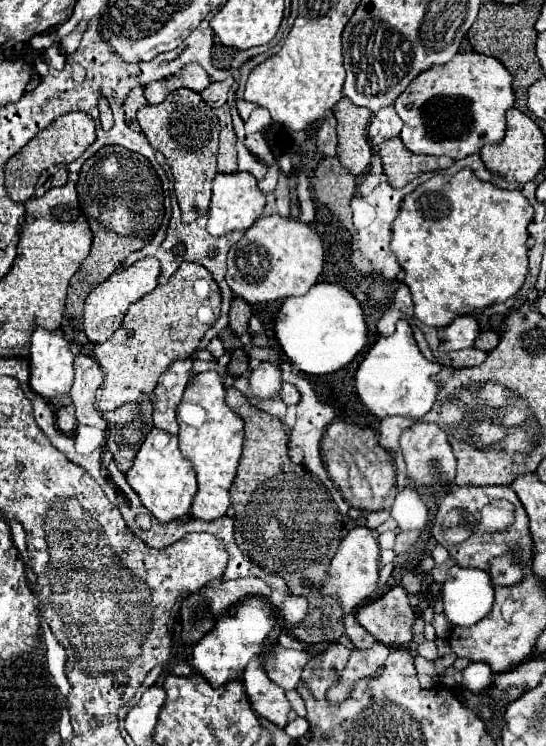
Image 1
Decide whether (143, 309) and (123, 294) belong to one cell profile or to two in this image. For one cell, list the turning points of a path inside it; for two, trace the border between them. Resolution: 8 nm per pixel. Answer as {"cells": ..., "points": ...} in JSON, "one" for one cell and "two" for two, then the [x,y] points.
{"cells":"two","points":[[120,326],[128,313],[128,308],[138,302],[138,300],[141,300],[146,294],[150,294],[158,286]]}

